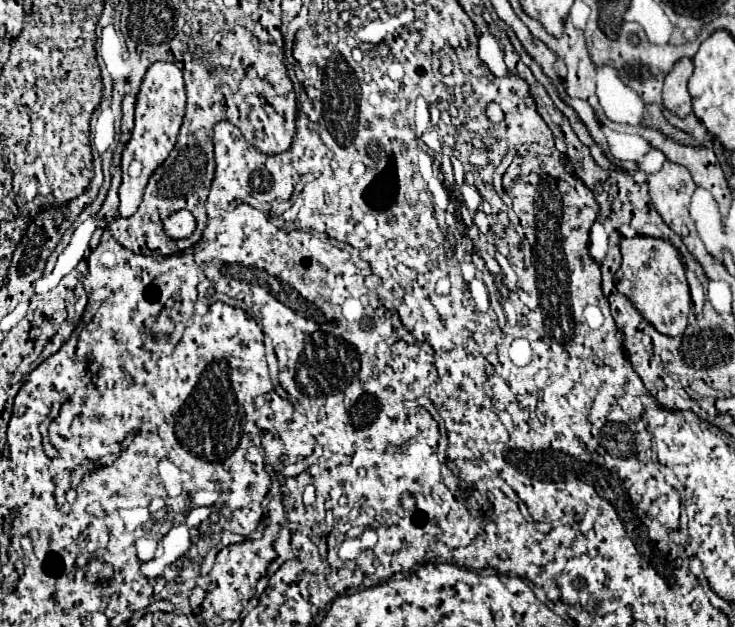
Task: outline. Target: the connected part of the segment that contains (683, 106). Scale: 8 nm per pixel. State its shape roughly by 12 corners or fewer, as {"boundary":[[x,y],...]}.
{"boundary":[[682,58],[664,80],[664,106],[692,114],[692,60]]}

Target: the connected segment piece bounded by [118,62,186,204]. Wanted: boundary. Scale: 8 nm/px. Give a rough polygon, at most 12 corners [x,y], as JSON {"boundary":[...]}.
{"boundary":[[154,62],[136,98],[118,196],[140,204],[186,110],[182,72]]}

